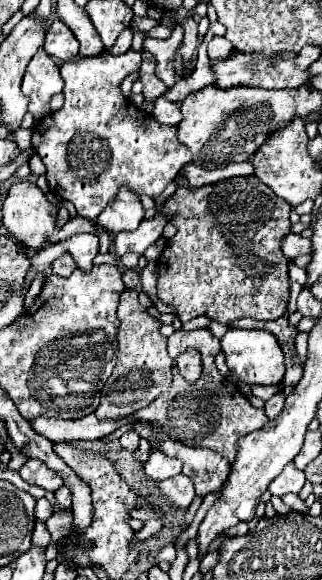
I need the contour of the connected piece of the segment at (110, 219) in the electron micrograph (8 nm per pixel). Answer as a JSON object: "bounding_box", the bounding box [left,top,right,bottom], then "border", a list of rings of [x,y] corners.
{"bounding_box":[96,186,144,234],"border":[[[122,186],[116,198],[96,218],[96,222],[108,232],[118,234],[122,230],[136,230],[142,218],[144,218],[144,206],[140,204],[140,198],[132,190]]]}

